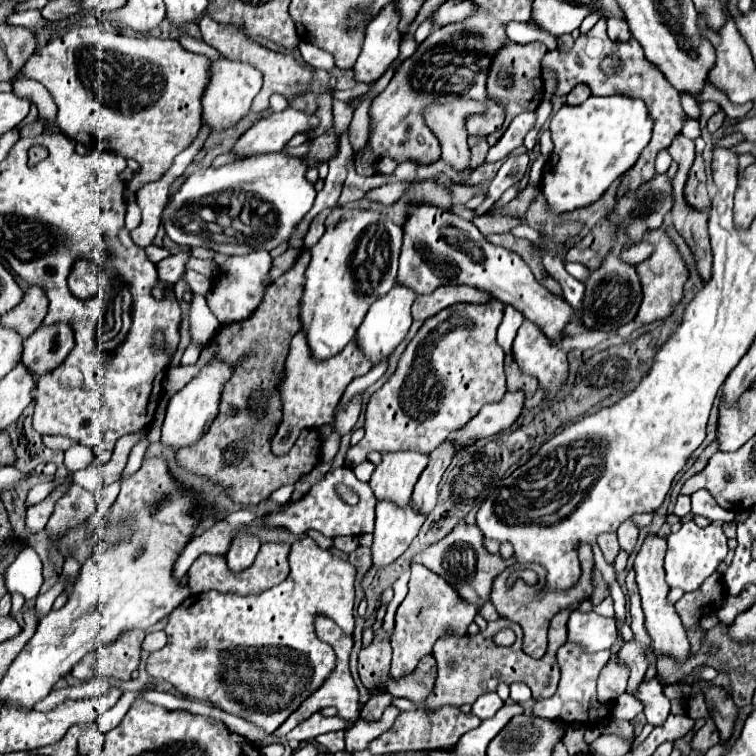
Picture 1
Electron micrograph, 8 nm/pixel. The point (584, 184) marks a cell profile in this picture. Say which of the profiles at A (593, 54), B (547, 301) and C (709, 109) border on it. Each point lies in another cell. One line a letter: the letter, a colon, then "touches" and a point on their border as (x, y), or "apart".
A: touches (648, 112)
B: apart
C: apart

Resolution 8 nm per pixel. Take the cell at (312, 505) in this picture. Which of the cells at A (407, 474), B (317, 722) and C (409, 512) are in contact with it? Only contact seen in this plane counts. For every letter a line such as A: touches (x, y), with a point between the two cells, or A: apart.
A: touches (372, 490)
B: apart
C: touches (375, 516)

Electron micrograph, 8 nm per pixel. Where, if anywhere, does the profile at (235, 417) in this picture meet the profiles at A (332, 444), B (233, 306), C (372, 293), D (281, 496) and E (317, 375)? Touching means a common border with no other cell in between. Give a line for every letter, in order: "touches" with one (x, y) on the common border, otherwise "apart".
A: touches (319, 451)
B: touches (253, 312)
C: touches (302, 289)
D: touches (280, 486)
E: touches (281, 406)

